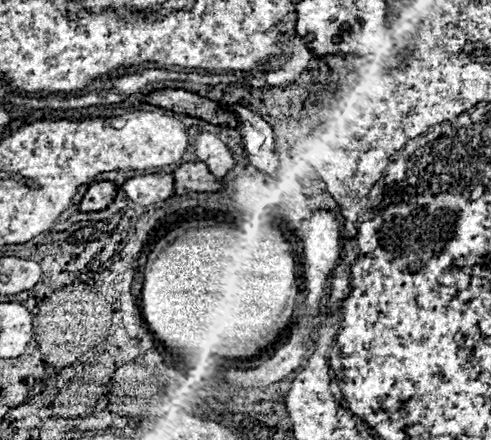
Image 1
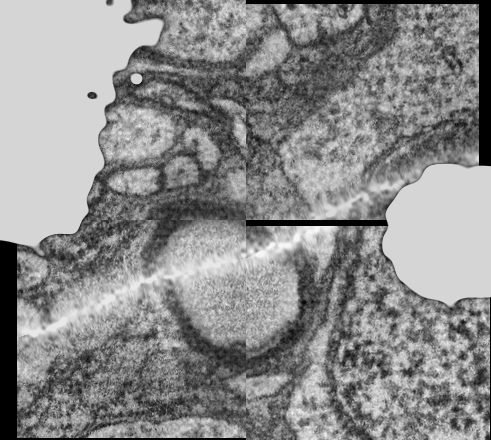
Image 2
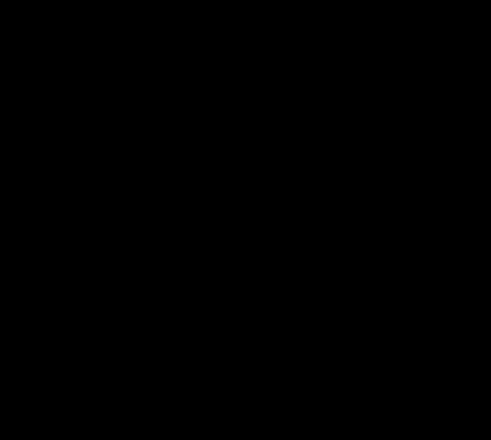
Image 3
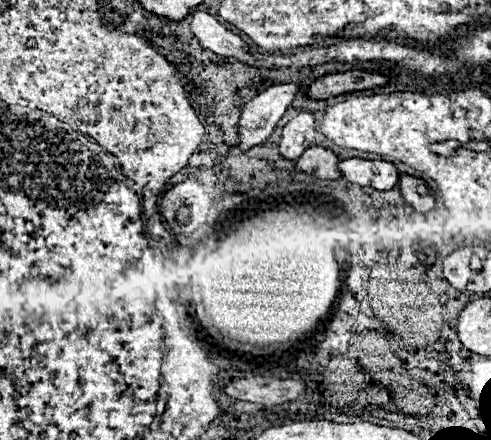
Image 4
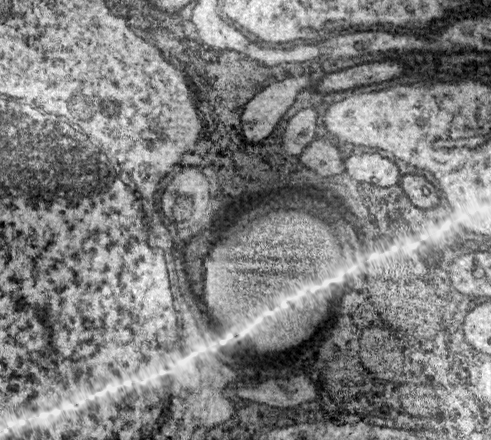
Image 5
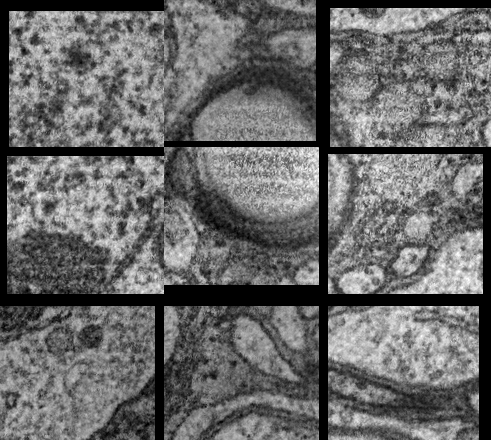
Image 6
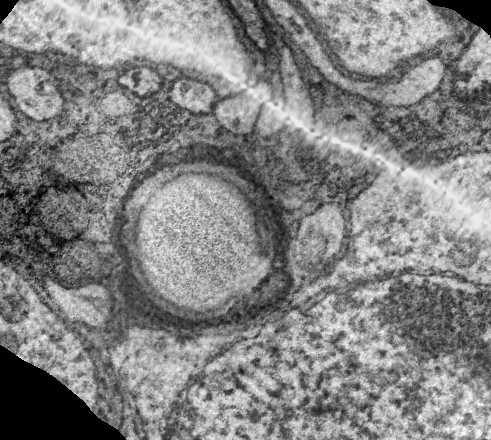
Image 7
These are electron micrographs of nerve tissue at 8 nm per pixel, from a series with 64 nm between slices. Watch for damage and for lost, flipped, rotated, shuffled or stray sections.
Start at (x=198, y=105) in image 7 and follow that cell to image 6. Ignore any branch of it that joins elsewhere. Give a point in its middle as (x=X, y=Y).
(x=360, y=281)

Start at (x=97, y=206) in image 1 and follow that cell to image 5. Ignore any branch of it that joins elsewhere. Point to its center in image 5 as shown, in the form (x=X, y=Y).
(x=420, y=193)

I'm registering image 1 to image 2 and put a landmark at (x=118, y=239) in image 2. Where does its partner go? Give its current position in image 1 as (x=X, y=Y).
(x=107, y=244)

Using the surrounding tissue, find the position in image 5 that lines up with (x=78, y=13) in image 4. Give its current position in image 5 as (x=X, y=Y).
(x=76, y=11)

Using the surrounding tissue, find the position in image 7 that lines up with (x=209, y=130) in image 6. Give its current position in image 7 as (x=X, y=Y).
(x=217, y=302)

